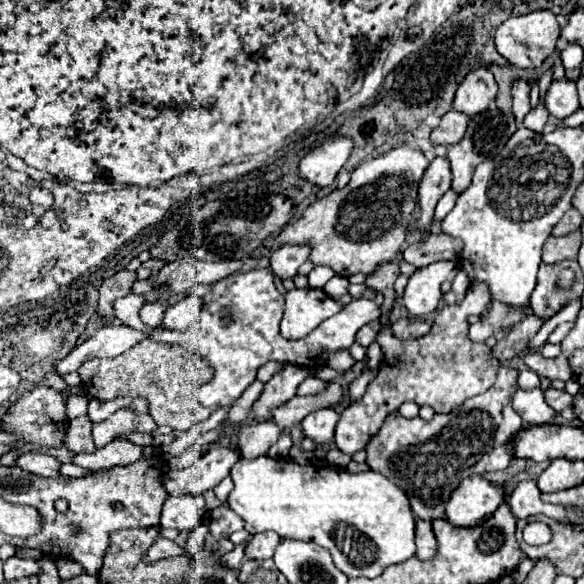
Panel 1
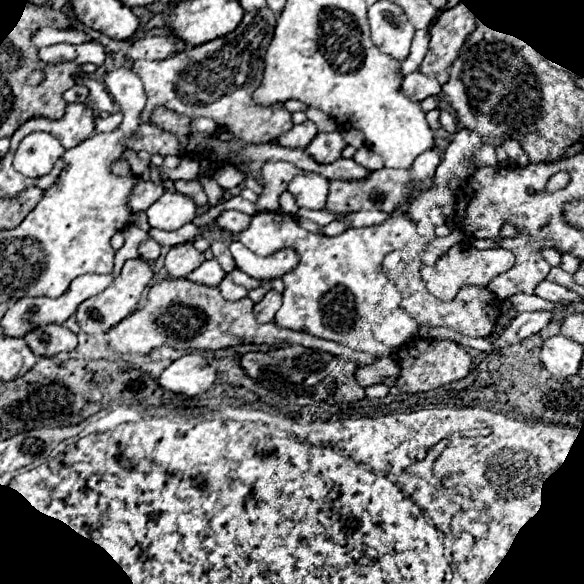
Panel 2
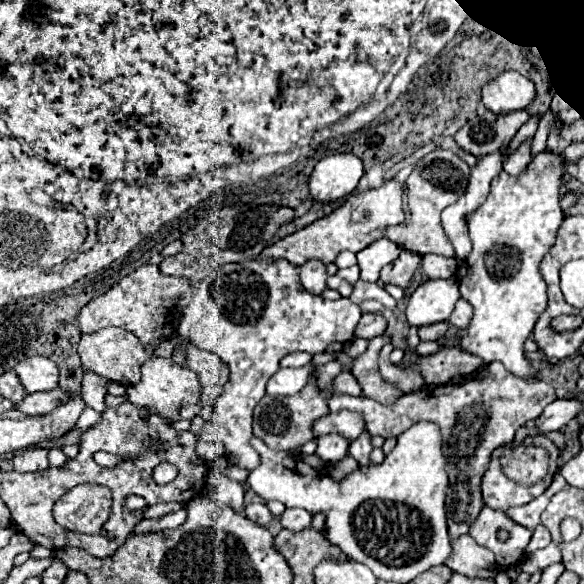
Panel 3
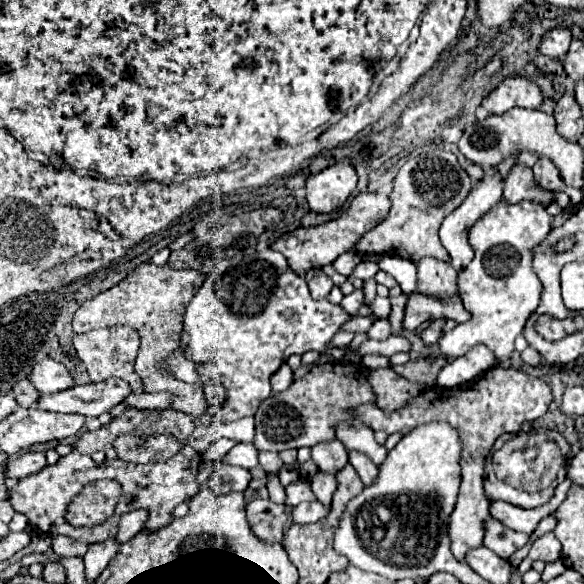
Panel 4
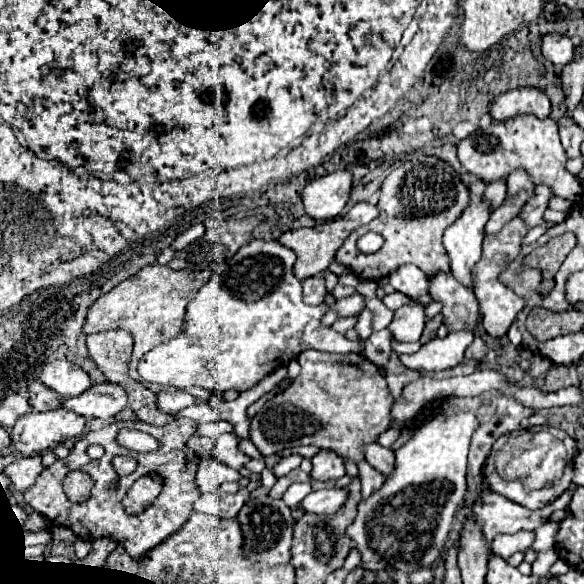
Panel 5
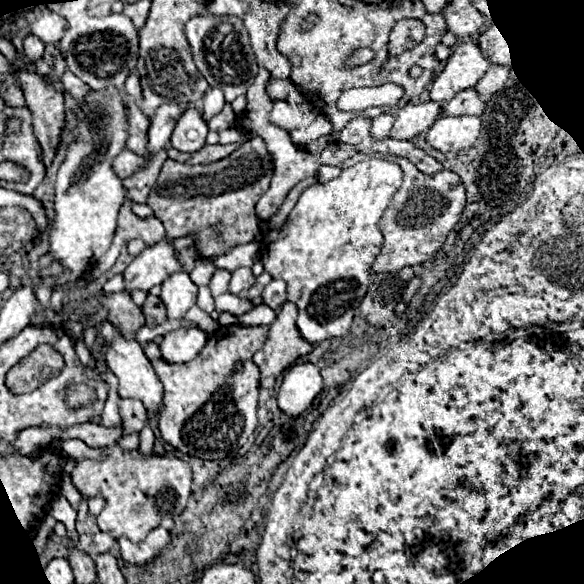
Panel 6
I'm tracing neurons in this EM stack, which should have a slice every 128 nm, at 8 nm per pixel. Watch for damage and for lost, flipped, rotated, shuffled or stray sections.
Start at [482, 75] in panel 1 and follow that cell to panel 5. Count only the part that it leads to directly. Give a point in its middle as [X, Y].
[523, 100]

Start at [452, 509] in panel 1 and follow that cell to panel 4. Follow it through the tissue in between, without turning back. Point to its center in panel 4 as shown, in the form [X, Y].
[496, 491]

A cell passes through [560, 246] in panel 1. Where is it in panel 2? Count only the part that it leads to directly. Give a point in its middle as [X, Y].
[7, 211]

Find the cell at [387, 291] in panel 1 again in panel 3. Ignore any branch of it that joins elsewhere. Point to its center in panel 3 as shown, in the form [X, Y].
[400, 272]

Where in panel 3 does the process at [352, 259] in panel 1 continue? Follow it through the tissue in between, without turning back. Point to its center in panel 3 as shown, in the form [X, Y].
[364, 218]

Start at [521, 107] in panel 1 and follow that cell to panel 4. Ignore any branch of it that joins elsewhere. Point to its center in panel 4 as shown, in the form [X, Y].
[519, 185]

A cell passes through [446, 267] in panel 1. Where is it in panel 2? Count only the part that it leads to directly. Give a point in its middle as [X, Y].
[171, 210]

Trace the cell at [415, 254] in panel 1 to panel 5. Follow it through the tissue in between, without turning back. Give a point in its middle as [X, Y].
[460, 308]

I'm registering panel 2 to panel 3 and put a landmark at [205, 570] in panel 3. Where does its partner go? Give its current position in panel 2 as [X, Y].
[509, 98]

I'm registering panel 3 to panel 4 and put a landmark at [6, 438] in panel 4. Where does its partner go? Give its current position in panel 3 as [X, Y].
[6, 438]

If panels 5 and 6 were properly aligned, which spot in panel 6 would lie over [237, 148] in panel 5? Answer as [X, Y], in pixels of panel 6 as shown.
[398, 404]

